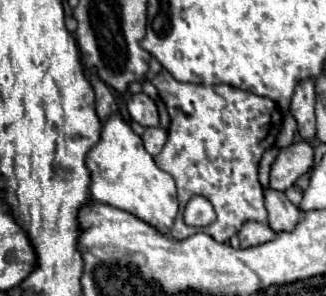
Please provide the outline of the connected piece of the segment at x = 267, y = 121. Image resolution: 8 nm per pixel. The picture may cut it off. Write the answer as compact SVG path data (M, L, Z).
M161 70L151 84L157 88L171 116L167 144L161 154L155 156L157 166L173 176L179 194L179 214L169 234L183 240L197 232L197 228L183 222L181 214L189 198L195 194L205 196L217 210L217 220L203 228L203 232L213 236L217 242L227 242L249 220L267 222L257 168L263 152L275 144L281 130L283 116L277 104L229 84L199 86L177 82L167 70Z

